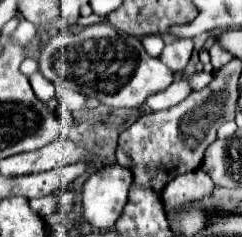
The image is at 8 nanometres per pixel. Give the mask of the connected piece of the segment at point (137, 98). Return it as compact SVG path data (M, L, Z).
M107 22L87 26L79 34L53 34L41 48L39 70L55 86L81 92L87 98L97 98L111 108L139 108L149 94L173 82L173 72L159 58L149 56L139 38L127 36Z

